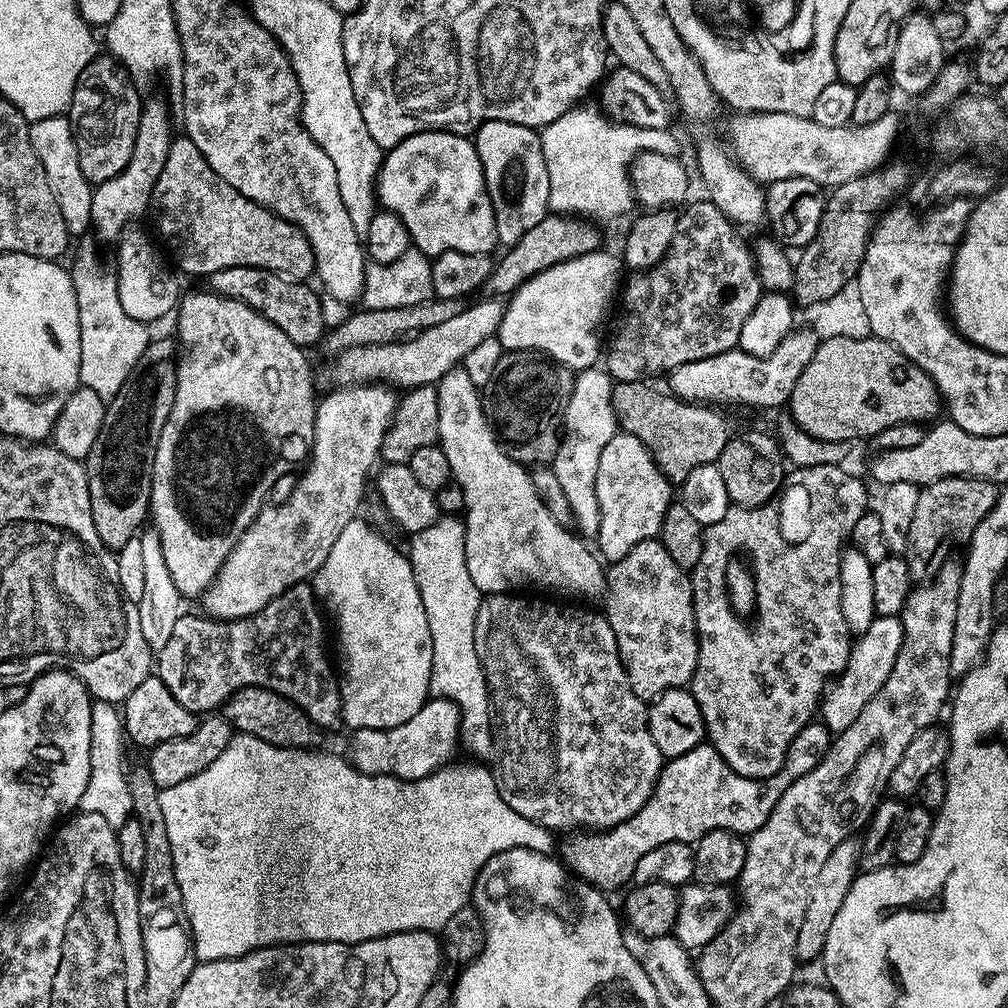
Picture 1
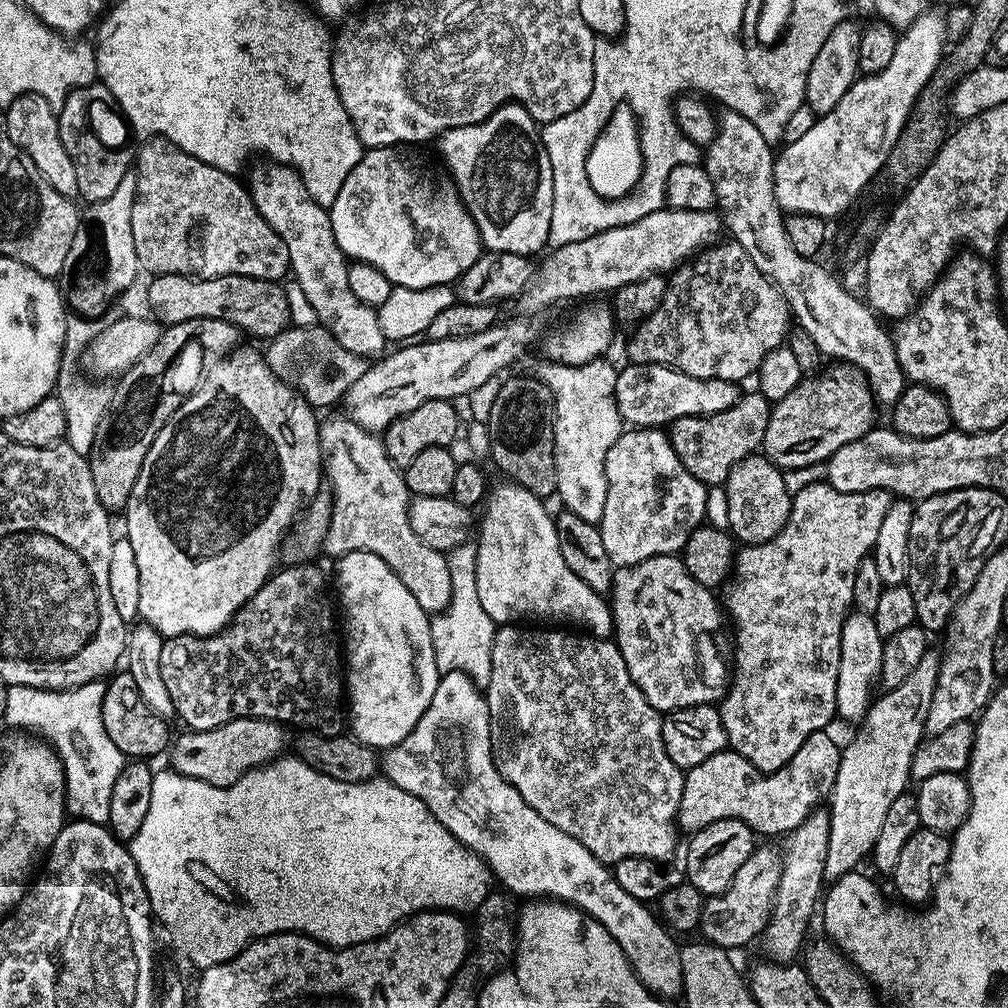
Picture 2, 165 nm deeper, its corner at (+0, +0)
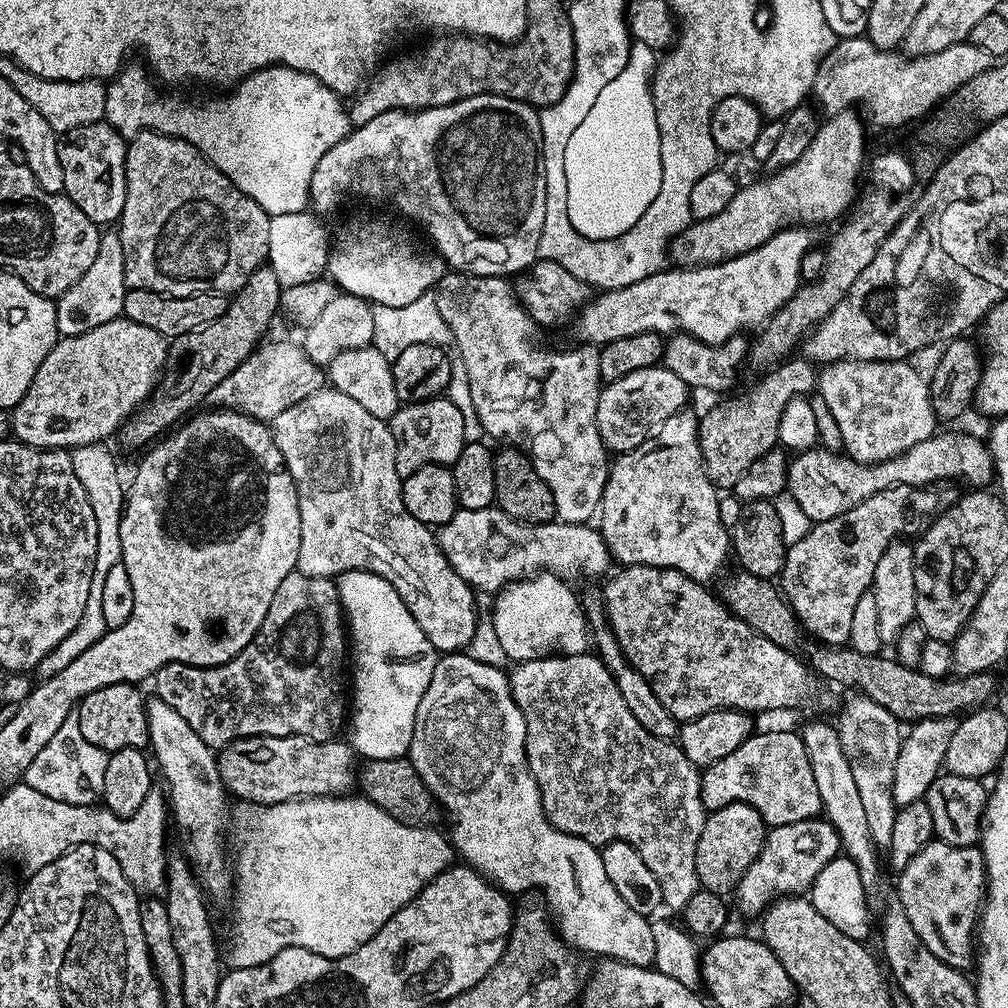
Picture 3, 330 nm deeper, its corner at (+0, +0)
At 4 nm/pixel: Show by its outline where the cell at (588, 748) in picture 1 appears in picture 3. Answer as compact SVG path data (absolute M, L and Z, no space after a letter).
M595 654L543 656L537 660L521 660L513 668L516 669L510 672L508 685L512 687L512 697L518 710L522 710L522 718L526 722L528 769L532 771L532 777L540 787L542 806L548 821L558 830L597 846L603 846L615 840L621 840L634 846L634 850L638 850L638 854L642 854L642 862L646 862L646 866L650 866L654 878L658 878L658 886L662 886L663 907L665 909L684 909L686 902L690 902L690 898L694 898L694 894L701 891L698 870L694 866L694 858L698 850L698 834L702 834L706 815L706 809L700 797L701 773L688 761L686 754L680 749L679 743L669 742L650 734L641 726L638 718L634 718L634 714L630 714L630 706L626 706L626 702L622 702L622 694L614 682L610 670L600 661L599 656Z

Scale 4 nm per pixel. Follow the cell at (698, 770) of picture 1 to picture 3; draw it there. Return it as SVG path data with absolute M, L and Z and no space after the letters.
M760 732L749 736L734 754L703 769L700 797L708 812L731 804L749 804L762 814L765 825L777 828L821 815L818 786L802 738L795 732Z

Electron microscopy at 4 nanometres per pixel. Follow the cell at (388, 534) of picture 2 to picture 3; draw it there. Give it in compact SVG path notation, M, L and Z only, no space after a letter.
M331 386L320 388L316 393L310 394L308 398L302 399L302 402L290 406L282 414L278 414L275 420L271 421L270 427L272 435L276 437L276 445L282 454L288 473L292 475L292 481L298 494L298 506L302 518L302 546L298 546L298 562L296 563L299 572L307 576L326 576L329 578L338 578L344 572L373 572L378 574L391 582L394 590L398 590L402 602L406 602L410 614L414 614L414 622L418 622L418 626L422 626L422 634L426 634L426 638L430 638L430 642L436 647L437 653L463 653L467 649L468 643L474 638L478 619L478 613L476 613L478 596L474 589L461 578L458 570L454 570L454 566L450 566L446 554L442 554L439 539L434 535L433 529L427 524L418 522L418 518L414 518L414 514L410 514L410 510L406 510L406 502L402 502L402 490L400 489L402 478L394 466L394 434L391 427L385 421L374 418L374 414L370 414L365 407L354 402L354 398L342 394L338 389Z

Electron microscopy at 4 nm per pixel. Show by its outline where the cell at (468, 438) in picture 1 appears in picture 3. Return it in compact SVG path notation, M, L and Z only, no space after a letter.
M537 572L535 576L529 576L523 580L514 580L512 583L500 589L495 593L492 604L492 612L490 612L490 619L494 622L494 630L498 633L498 639L502 650L506 650L509 661L519 662L521 660L537 660L543 656L582 656L589 651L590 648L590 633L588 631L588 623L584 620L584 609L582 607L582 600L579 595L575 596L571 592L569 581L565 580L563 576L555 576L552 572Z

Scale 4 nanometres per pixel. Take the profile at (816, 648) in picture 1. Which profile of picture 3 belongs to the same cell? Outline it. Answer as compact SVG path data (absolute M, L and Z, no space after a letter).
M909 484L887 488L866 498L866 502L854 506L854 510L846 514L838 514L838 518L815 521L809 533L787 549L784 568L778 575L778 584L783 591L784 599L800 619L801 628L813 641L837 646L848 644L854 606L858 603L858 598L862 598L862 594L871 589L874 566L878 566L878 558L882 558L886 548L915 522L916 516L921 516L924 522L928 522L941 510L949 508L958 498L958 492L952 488L955 487L912 488Z

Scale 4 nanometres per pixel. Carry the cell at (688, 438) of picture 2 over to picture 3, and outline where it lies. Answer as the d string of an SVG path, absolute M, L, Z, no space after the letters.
M789 358L765 371L764 376L749 392L716 404L705 416L699 417L700 449L706 474L720 490L735 489L746 470L758 462L778 444L778 422L782 422L782 410L786 402L796 396L811 393L818 384L818 368L807 358Z

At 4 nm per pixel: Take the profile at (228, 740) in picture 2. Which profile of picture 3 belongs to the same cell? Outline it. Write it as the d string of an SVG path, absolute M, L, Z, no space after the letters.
M251 736L227 744L217 755L225 791L251 804L277 804L305 796L343 796L358 784L357 753L343 739L311 740L305 736Z

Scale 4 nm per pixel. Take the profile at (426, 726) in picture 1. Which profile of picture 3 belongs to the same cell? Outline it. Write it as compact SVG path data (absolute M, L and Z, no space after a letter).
M467 654L441 655L434 666L430 686L426 686L422 702L418 702L408 756L443 815L444 812L448 815L452 823L450 843L465 865L475 868L505 893L539 890L560 936L573 949L639 968L653 967L654 934L649 917L638 914L638 910L630 910L630 906L622 902L622 894L618 894L614 882L606 878L600 848L558 830L546 818L540 787L528 769L526 722L512 697L508 676L501 669L486 666Z

